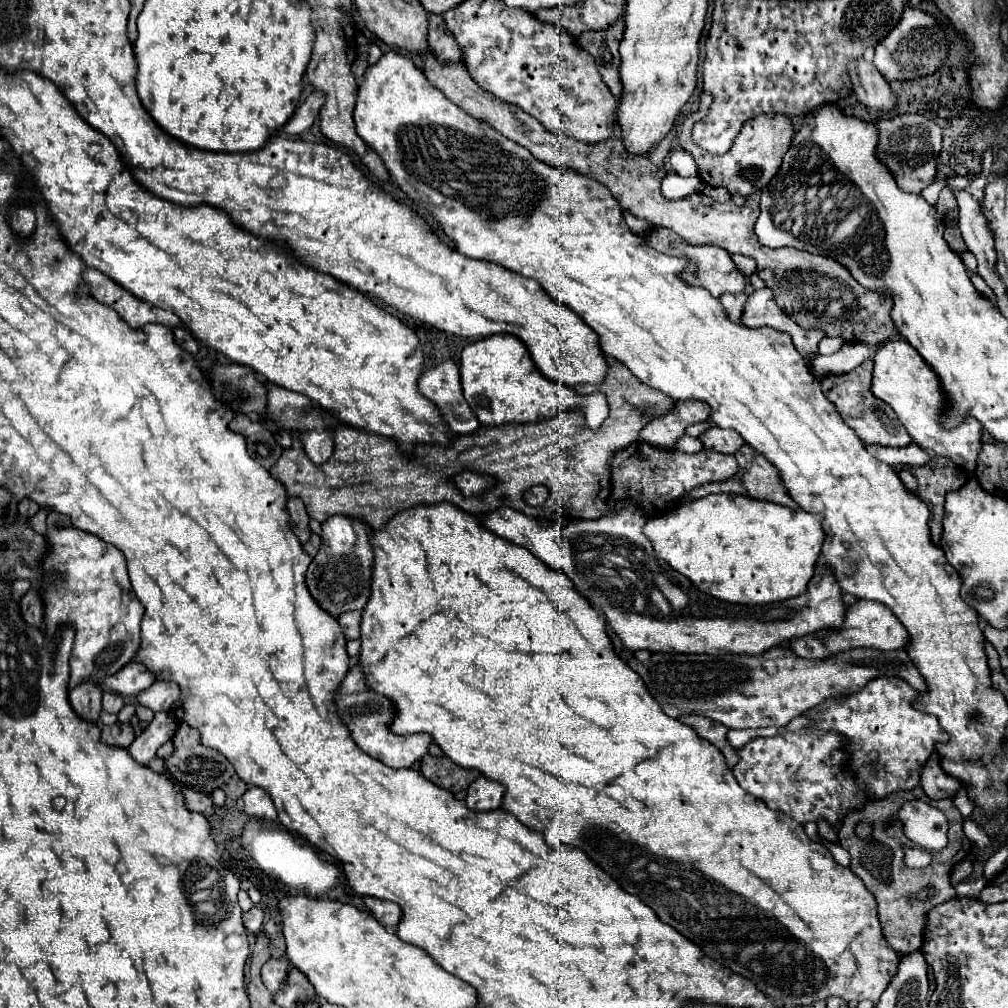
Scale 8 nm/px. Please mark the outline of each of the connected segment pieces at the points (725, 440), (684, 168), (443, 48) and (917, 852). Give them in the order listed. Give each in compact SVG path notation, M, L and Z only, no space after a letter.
M710 427L698 439L702 441L704 449L714 449L720 453L734 453L736 449L740 449L744 445L744 441L742 441L742 437L738 437L738 433L726 431L720 427Z
M676 149L670 153L670 165L678 175L696 175L696 165L694 159L690 157L690 153L686 153L684 149Z
M442 15L428 17L428 45L432 51L436 51L438 59L442 61L462 59L462 51L458 49L458 43L454 41L454 37L450 37Z
M906 849L904 861L906 865L912 865L912 867L926 867L930 863L930 853L922 849Z

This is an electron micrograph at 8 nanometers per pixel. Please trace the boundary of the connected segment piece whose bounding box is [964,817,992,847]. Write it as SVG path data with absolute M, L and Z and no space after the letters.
M970 817L964 819L964 833L976 847L988 847L992 843L992 839L986 837L986 833Z

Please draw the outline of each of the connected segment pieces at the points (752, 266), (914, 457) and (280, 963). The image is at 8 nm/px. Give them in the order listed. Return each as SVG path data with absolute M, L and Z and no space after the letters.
M732 255L732 261L734 261L736 269L738 269L742 275L746 275L746 277L750 277L750 275L756 271L756 261L754 261L754 259L750 259L750 257Z
M910 443L906 447L884 447L884 445L866 445L866 449L878 457L880 461L898 467L898 465L924 465L930 455L918 447L916 443Z
M270 959L262 967L262 981L264 981L266 989L276 993L286 981L286 971L288 971L288 961L284 961L284 959Z

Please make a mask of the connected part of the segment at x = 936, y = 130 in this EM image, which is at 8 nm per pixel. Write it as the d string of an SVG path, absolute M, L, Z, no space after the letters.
M896 115L892 119L878 119L876 127L880 131L880 143L876 151L878 159L882 159L882 163L892 171L902 191L922 193L922 189L936 179L936 159L942 149L942 129L922 115Z

